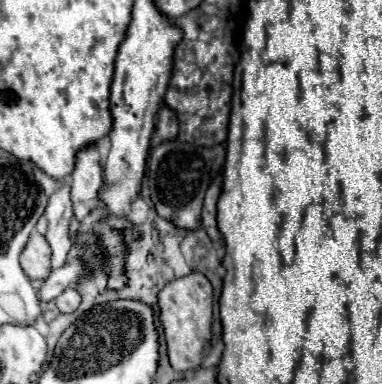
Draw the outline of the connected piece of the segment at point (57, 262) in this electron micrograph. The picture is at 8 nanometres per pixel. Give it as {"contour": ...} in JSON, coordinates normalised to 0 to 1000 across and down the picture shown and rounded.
{"contour":[[[178,471],[126,518],[120,539],[120,570],[126,570],[126,602],[120,602],[120,628],[136,648],[136,701],[157,701],[173,685],[173,664],[188,643],[183,607],[178,607],[178,581],[188,570],[188,523],[178,503]]]}

